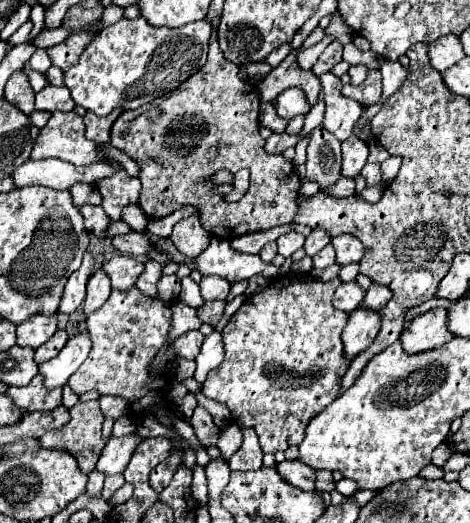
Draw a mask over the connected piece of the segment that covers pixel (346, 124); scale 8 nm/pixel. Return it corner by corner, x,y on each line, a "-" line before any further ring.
321,73
319,75
321,87
325,91
325,129
335,135
341,143
353,135
355,123
361,117
361,105
353,99
341,97
341,79
333,73

